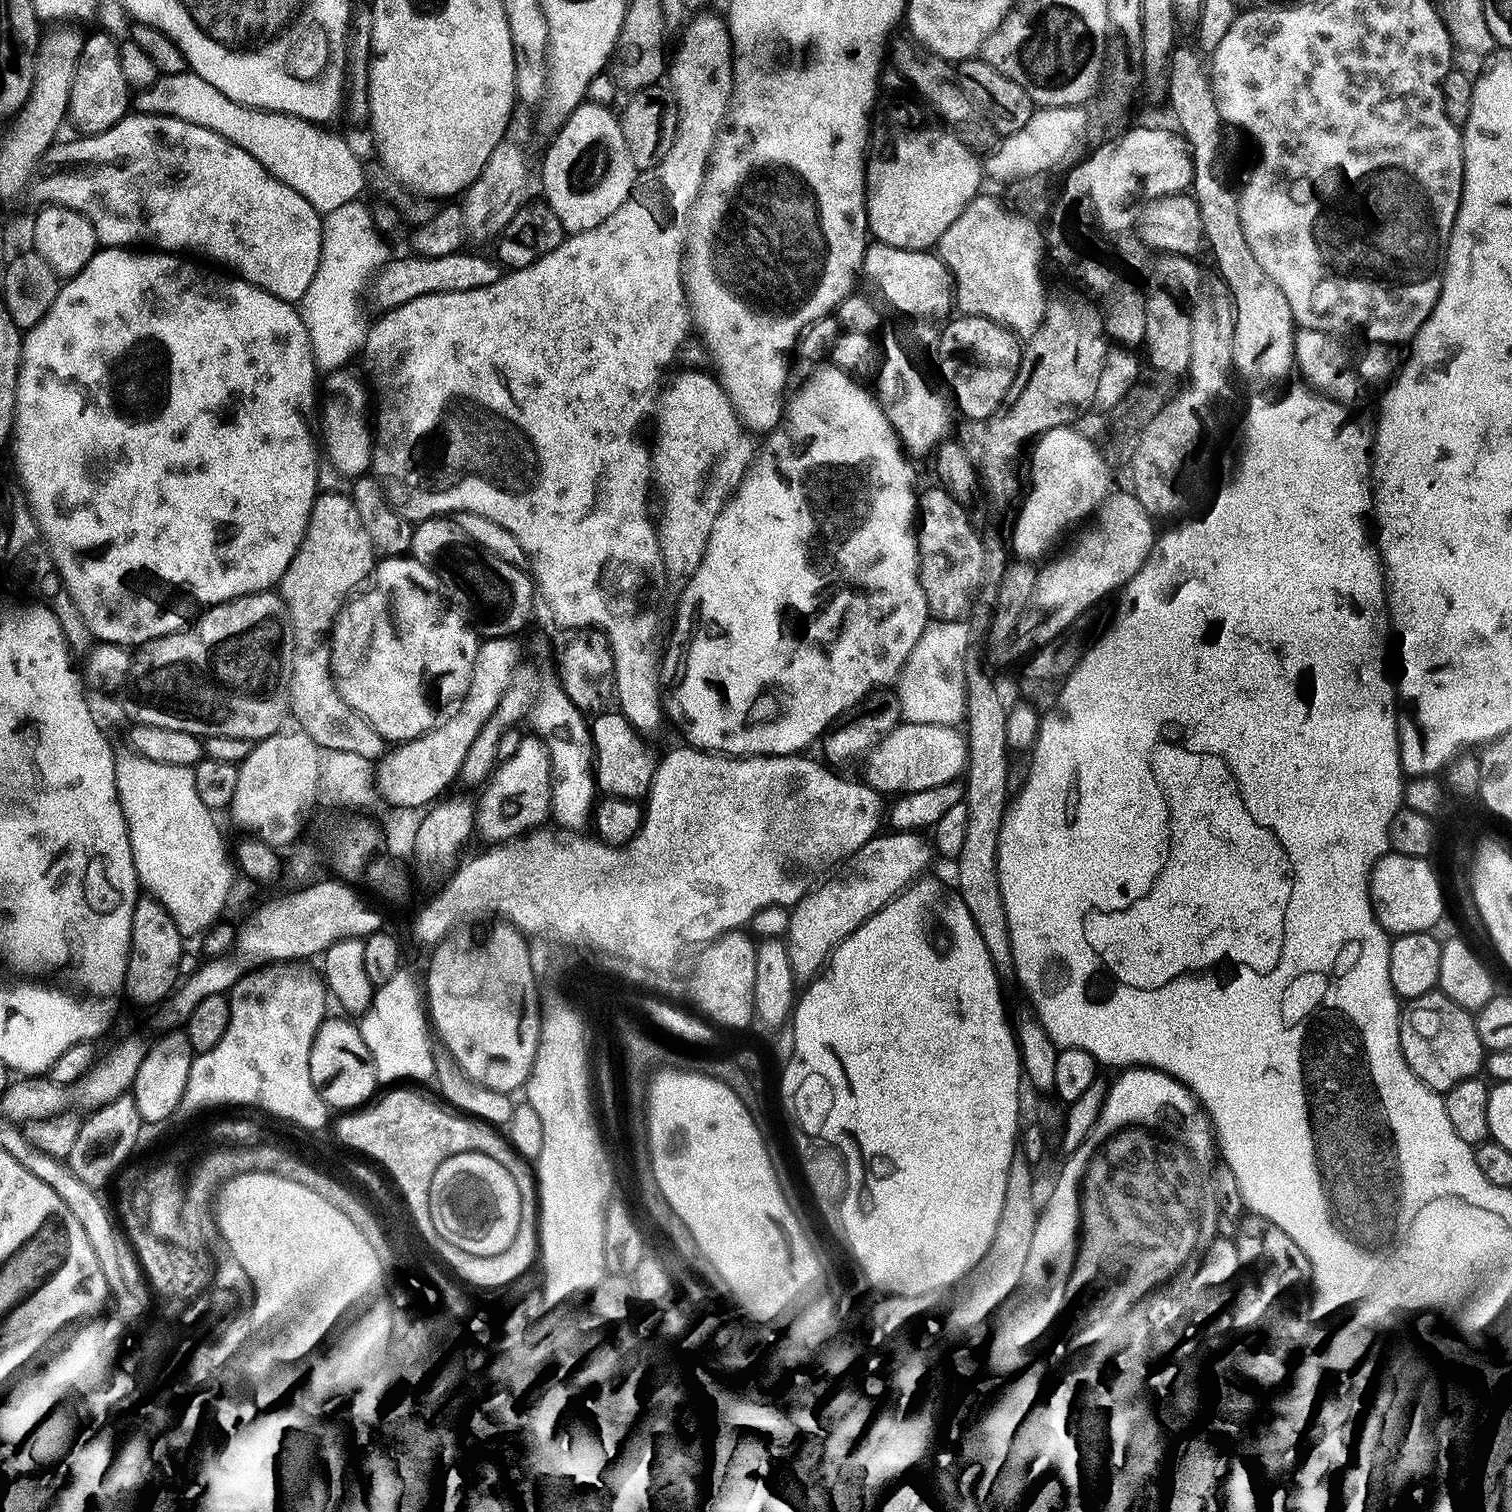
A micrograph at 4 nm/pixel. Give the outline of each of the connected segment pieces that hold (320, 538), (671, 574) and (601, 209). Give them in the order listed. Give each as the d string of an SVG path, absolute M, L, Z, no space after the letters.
M321 491L312 504L302 542L278 585L292 620L293 637L308 648L318 647L323 640L325 643L336 617L353 595L352 588L359 589L373 572L370 538L358 522L358 510L354 510L351 495Z
M680 370L680 373L671 380L672 377L667 381L663 391L661 391L658 401L658 411L654 416L654 421L656 420L656 448L654 444L651 453L654 488L655 491L660 491L660 500L664 503L664 509L660 512L660 520L658 516L658 523L656 524L656 537L660 543L660 553L662 554L662 562L664 563L664 571L668 574L668 583L673 589L676 587L676 590L680 590L687 584L688 580L694 574L694 570L698 570L698 566L702 562L702 554L706 554L706 542L710 538L710 530L714 530L714 522L718 522L718 514L722 514L726 502L734 495L736 487L743 482L744 476L748 472L748 468L752 464L758 448L755 443L752 445L752 440L754 440L753 433L745 428L744 423L742 423L734 410L730 398L724 392L719 379L711 371Z
M582 103L570 114L570 118L551 137L552 145L544 156L544 196L564 227L565 233L585 232L598 222L606 222L622 202L632 193L638 179L638 170L630 162L630 150L626 150L626 138L622 136L619 115L612 108Z

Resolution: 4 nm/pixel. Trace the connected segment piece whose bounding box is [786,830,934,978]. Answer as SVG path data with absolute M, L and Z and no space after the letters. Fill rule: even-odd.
M889 831L889 836L877 834L862 845L854 854L852 864L852 876L844 876L841 880L828 880L821 888L814 887L805 894L791 909L789 928L786 935L788 945L788 958L792 963L792 971L797 977L804 978L811 974L815 968L823 969L826 961L831 957L833 948L840 943L844 937L849 936L866 918L870 918L881 906L888 903L893 896L904 891L909 884L917 878L925 875L924 867L934 857L934 848L926 839L923 840L919 831L898 832Z

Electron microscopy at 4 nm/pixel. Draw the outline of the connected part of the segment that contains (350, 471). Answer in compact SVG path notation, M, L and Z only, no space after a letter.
M341 370L339 372L329 372L327 375L323 377L322 380L322 404L324 400L324 444L322 440L322 452L328 455L328 460L333 464L334 467L337 468L338 471L341 472L342 475L348 476L347 478L355 478L358 476L363 476L365 473L371 469L372 466L372 445L374 443L374 428L370 423L370 392L366 387L365 381L352 373L352 370Z

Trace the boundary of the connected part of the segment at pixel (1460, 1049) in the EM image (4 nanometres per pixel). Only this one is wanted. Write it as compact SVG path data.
M1439 990L1407 1001L1400 1013L1400 1049L1410 1070L1427 1088L1441 1094L1458 1082L1475 1077L1486 1060L1473 1017Z

